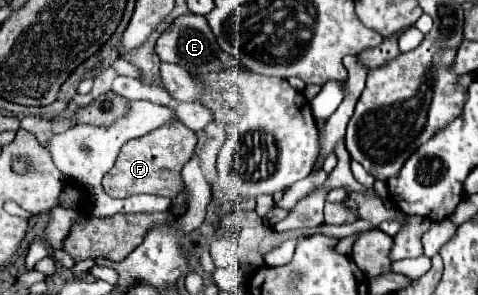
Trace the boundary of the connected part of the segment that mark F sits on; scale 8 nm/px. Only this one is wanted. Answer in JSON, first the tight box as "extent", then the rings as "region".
{"extent":[103,120,197,198],"region":[[[175,120],[145,134],[143,138],[129,140],[121,148],[111,172],[105,174],[103,190],[111,198],[127,198],[133,194],[157,194],[173,198],[183,188],[181,168],[191,160],[195,144],[197,144],[195,132]]]}

